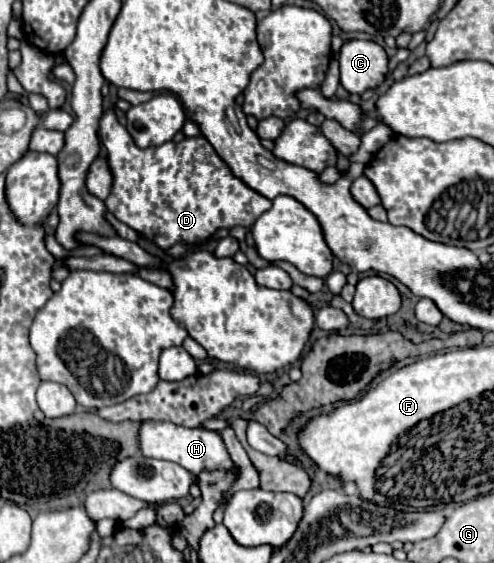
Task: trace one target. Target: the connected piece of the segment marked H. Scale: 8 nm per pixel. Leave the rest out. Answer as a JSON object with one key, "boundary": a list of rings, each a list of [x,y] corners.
{"boundary":[[[144,421],[140,427],[140,447],[142,447],[144,457],[174,461],[174,463],[182,465],[194,477],[198,477],[202,471],[232,471],[236,479],[240,475],[240,469],[230,459],[230,453],[218,431],[208,431],[208,429],[200,429],[200,427],[188,429],[188,427],[172,425],[172,423]]]}

